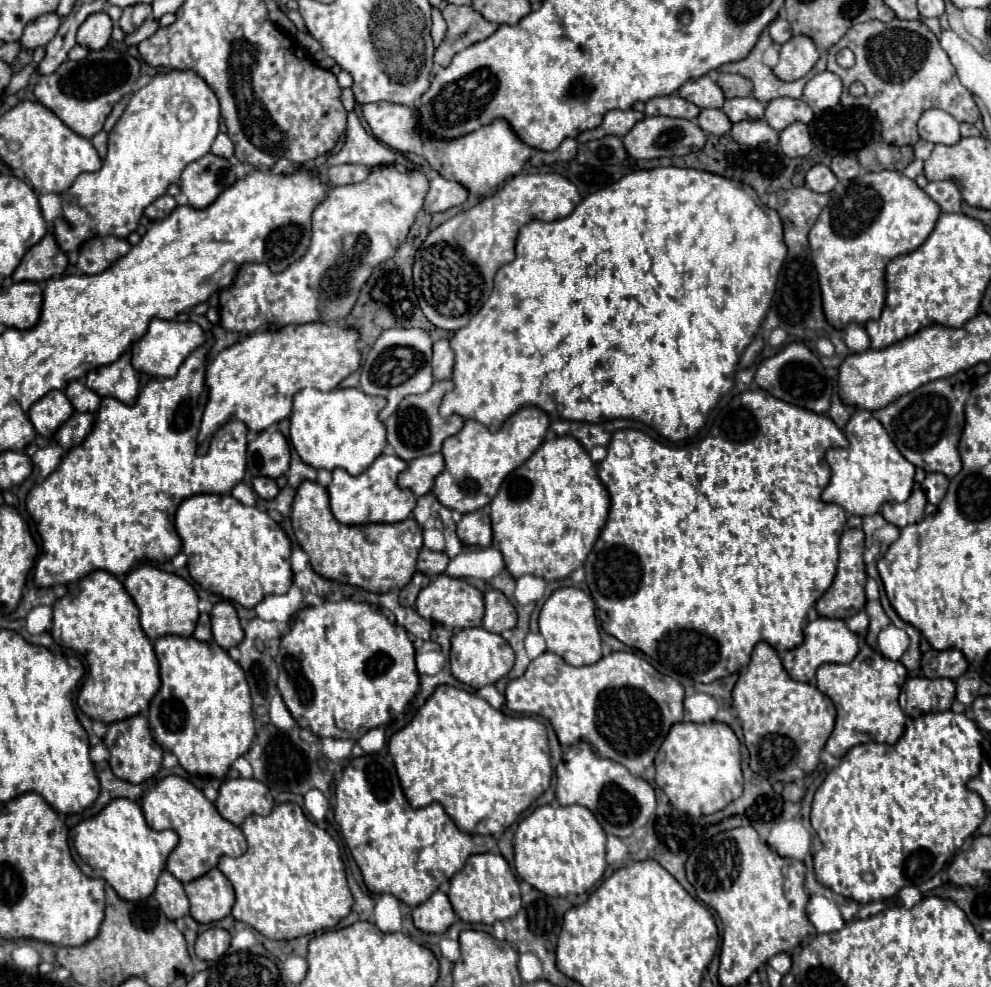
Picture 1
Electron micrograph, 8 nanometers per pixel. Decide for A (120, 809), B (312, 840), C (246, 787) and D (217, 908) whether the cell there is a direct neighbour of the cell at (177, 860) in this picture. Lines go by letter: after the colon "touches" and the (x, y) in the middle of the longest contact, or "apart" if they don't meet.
A: touches (159, 830)
B: touches (242, 853)
C: touches (224, 817)
D: touches (200, 876)

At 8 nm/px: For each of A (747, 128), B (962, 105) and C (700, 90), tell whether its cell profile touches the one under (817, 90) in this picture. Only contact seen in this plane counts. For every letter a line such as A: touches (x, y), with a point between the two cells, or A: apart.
A: apart
B: touches (840, 80)
C: apart

